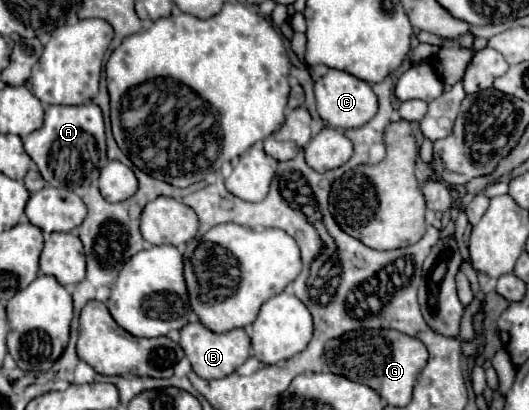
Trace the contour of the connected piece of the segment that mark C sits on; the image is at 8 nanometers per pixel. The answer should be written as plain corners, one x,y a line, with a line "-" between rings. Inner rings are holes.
330,68
320,80
316,80
314,94
316,94
316,108
318,108
320,118
324,118
334,128
344,128
344,130
358,128
366,124
368,120
372,120
374,114
378,112
378,100
370,84
342,70

